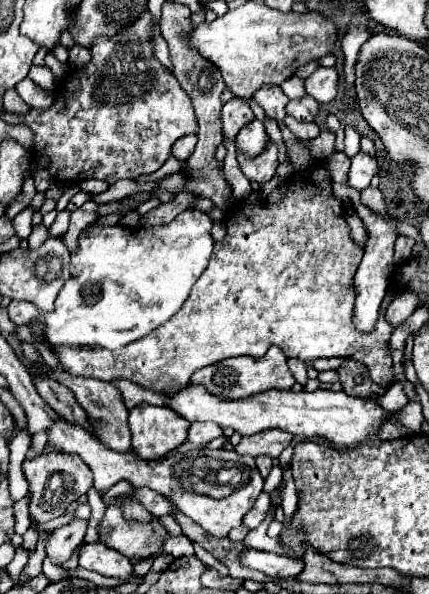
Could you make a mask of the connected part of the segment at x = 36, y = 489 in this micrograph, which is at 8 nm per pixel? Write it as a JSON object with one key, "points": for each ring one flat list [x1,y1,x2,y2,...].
{"points":[[40,453,32,461,26,461,22,465,24,475,30,485,30,515,38,523,52,521,64,513,64,509,76,501,78,497,86,495,86,491,92,487,92,475,90,467,78,457,78,455,68,455,68,453]]}

